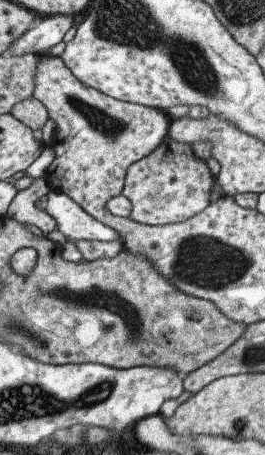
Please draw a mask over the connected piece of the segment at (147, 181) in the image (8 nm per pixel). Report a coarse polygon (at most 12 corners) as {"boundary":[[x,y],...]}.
{"boundary":[[166,137],[127,168],[127,218],[181,223],[208,206],[214,178]]}

